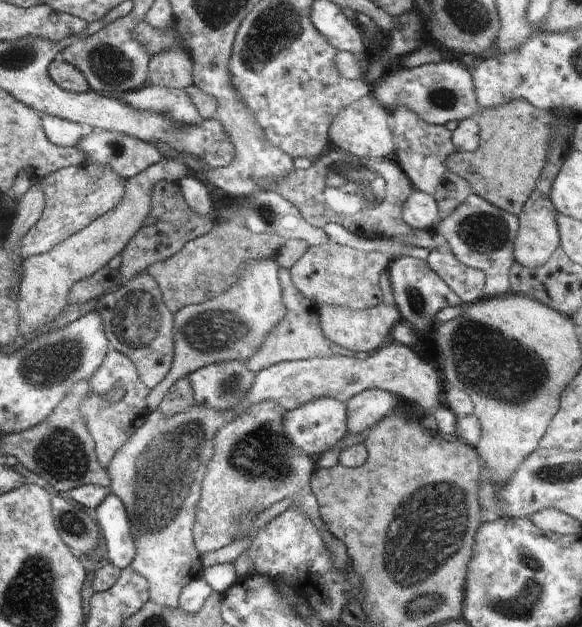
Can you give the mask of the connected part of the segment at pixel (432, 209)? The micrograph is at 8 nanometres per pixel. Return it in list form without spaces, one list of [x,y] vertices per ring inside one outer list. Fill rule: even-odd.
[[[414,190],[402,208],[402,219],[413,230],[432,231],[442,221],[436,200],[427,193]]]

